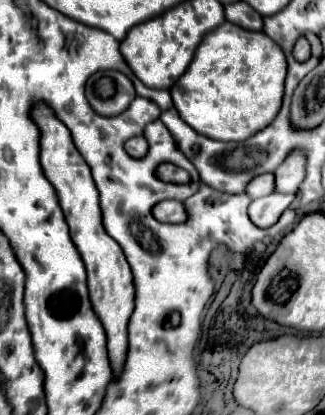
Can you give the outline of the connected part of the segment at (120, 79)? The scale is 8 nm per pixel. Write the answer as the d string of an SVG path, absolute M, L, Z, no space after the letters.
M101 70L87 80L85 96L97 114L117 116L135 98L135 88L123 72Z

